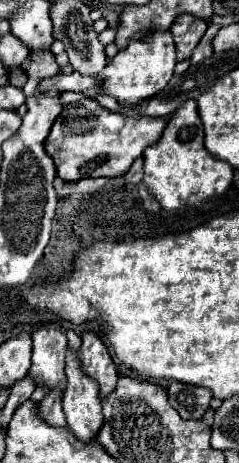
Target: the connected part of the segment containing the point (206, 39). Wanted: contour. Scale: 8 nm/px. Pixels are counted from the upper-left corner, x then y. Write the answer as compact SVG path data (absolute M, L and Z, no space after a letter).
M210 23L208 25L208 31L204 33L204 37L200 39L200 43L196 45L196 49L194 49L194 53L192 53L192 57L190 57L190 63L192 65L198 65L198 63L202 63L204 59L208 59L210 55L212 55L212 39L214 39L214 35L218 33L218 25L214 25L214 23Z

